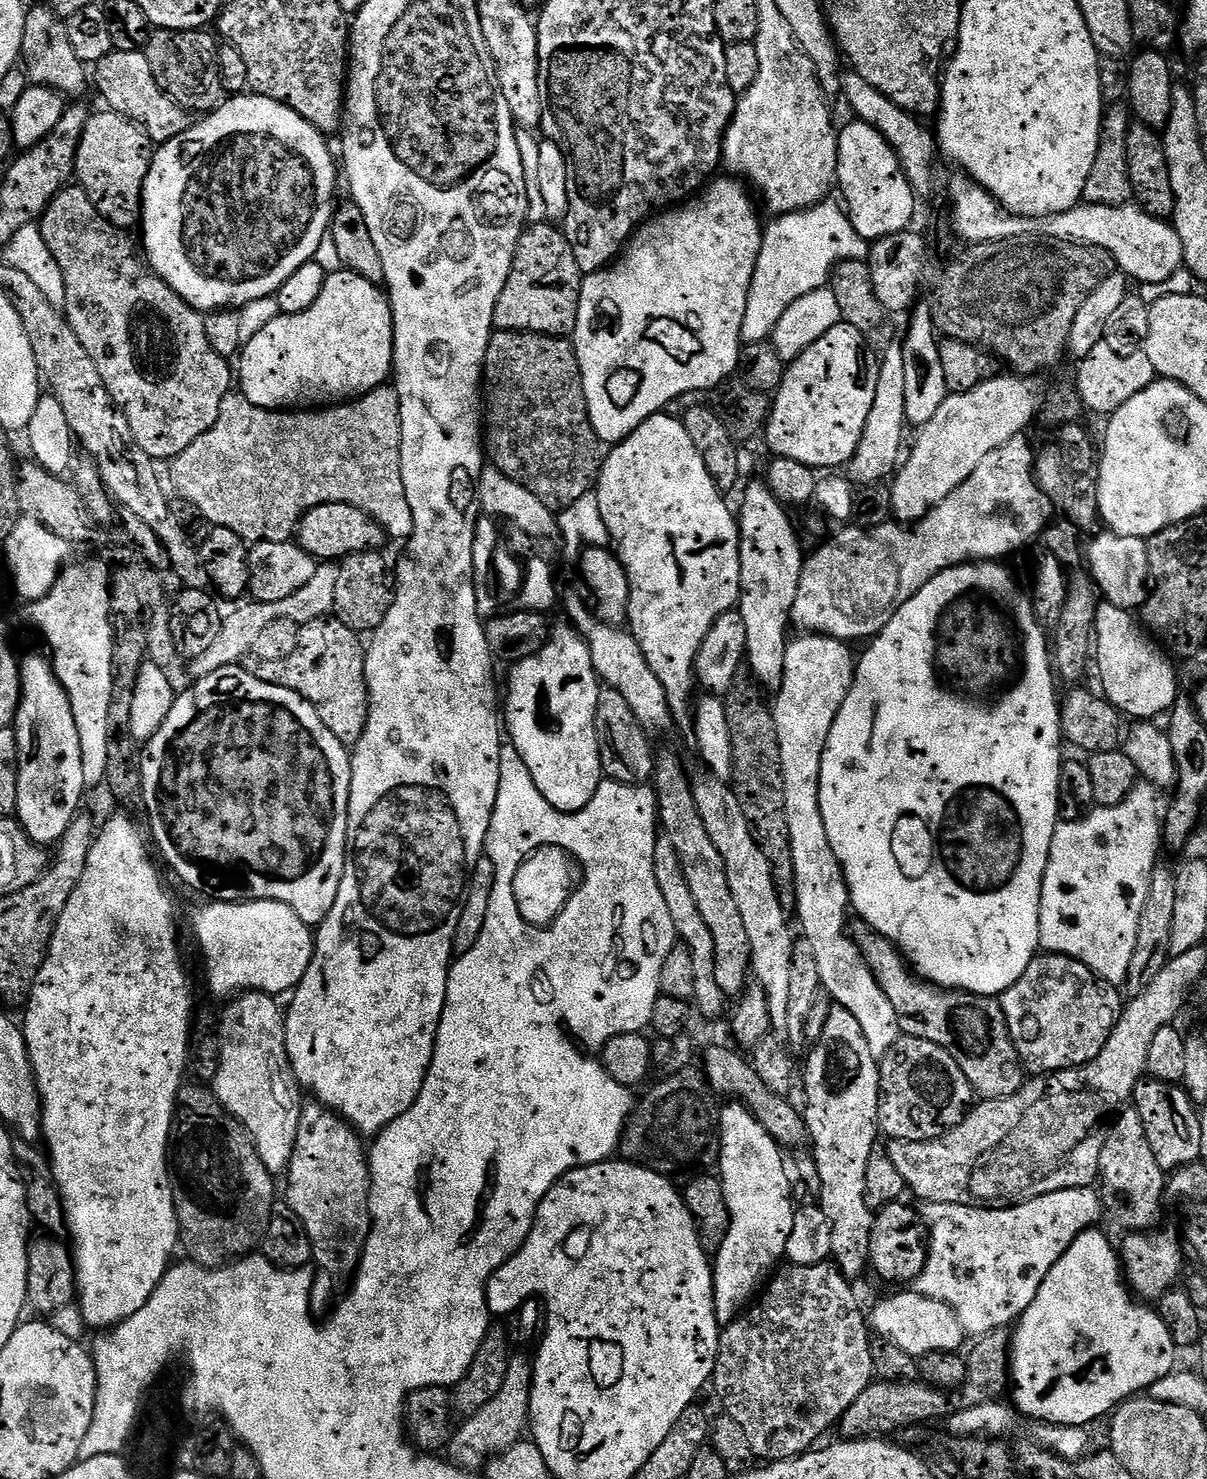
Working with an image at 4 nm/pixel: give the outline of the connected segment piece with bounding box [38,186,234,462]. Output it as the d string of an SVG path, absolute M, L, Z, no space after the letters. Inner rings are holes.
M68 186L61 190L49 202L48 209L40 217L38 225L47 249L53 255L54 261L58 262L59 269L62 270L66 288L66 300L62 309L64 316L70 322L74 334L78 334L78 342L82 342L82 346L86 346L86 354L90 354L90 358L94 358L94 366L98 366L98 374L102 378L104 389L110 394L110 398L126 418L126 422L134 434L134 442L138 442L138 446L142 446L142 450L146 450L146 454L154 461L171 462L175 460L178 454L182 454L182 450L186 450L194 441L202 438L202 434L206 434L206 430L210 430L214 426L214 422L218 422L218 410L222 410L222 398L226 398L226 394L233 391L234 388L234 372L233 369L232 372L228 369L230 367L229 361L214 354L214 349L211 348L210 341L206 338L204 316L195 312L169 284L165 284L148 267L145 257L138 251L137 241L136 244L132 241L133 233L104 220L102 214L98 214L98 210L81 187Z

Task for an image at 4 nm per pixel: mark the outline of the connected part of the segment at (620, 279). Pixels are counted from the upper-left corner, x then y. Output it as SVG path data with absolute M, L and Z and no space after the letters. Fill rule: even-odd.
M713 179L711 181L711 184L713 183L712 192L705 191L681 203L678 210L668 210L663 214L653 215L651 219L636 229L619 259L598 272L587 273L580 281L580 301L578 302L574 347L580 363L582 386L585 388L585 402L588 405L590 422L602 441L625 440L643 420L649 420L651 416L667 409L664 407L671 400L676 400L679 396L686 395L687 392L706 391L707 393L709 390L715 390L731 377L728 376L731 372L733 375L740 367L742 318L746 318L746 298L750 294L750 282L754 278L754 266L758 262L764 233L762 223L760 224L759 218L756 217L756 208L752 205L751 198L748 197L749 189L739 179L727 179Z

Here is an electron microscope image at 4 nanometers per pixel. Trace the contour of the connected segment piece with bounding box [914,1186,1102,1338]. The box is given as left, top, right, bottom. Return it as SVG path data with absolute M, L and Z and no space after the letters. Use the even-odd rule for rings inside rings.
M1095 1187L1071 1188L1070 1190L1058 1190L1054 1194L1042 1194L1025 1204L1016 1204L1013 1208L986 1208L983 1206L973 1206L971 1204L930 1204L925 1203L919 1209L920 1219L926 1229L928 1237L928 1261L922 1270L922 1274L914 1281L915 1291L920 1292L929 1300L937 1300L942 1304L948 1304L954 1310L958 1322L964 1328L969 1337L981 1338L989 1332L1007 1329L1013 1322L1019 1321L1020 1315L1034 1302L1042 1282L1046 1278L1048 1271L1053 1268L1066 1254L1069 1246L1076 1241L1078 1234L1089 1231L1100 1220L1102 1216L1102 1196Z

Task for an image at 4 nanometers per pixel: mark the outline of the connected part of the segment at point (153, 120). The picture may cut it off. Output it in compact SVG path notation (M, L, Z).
M114 50L106 54L106 58L94 66L94 88L100 91L101 98L108 103L105 105L111 111L132 120L152 139L153 145L159 146L170 138L178 138L178 134L190 126L189 113L160 89L143 51L122 53Z

